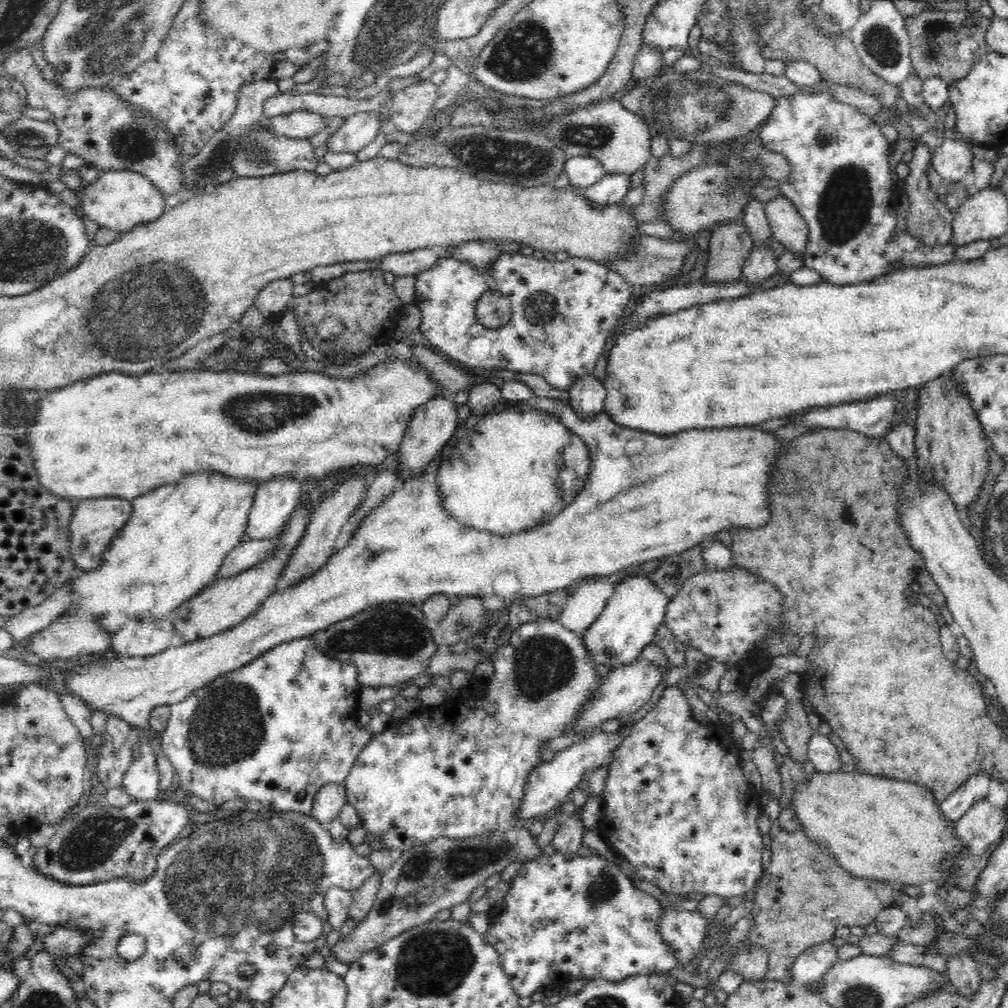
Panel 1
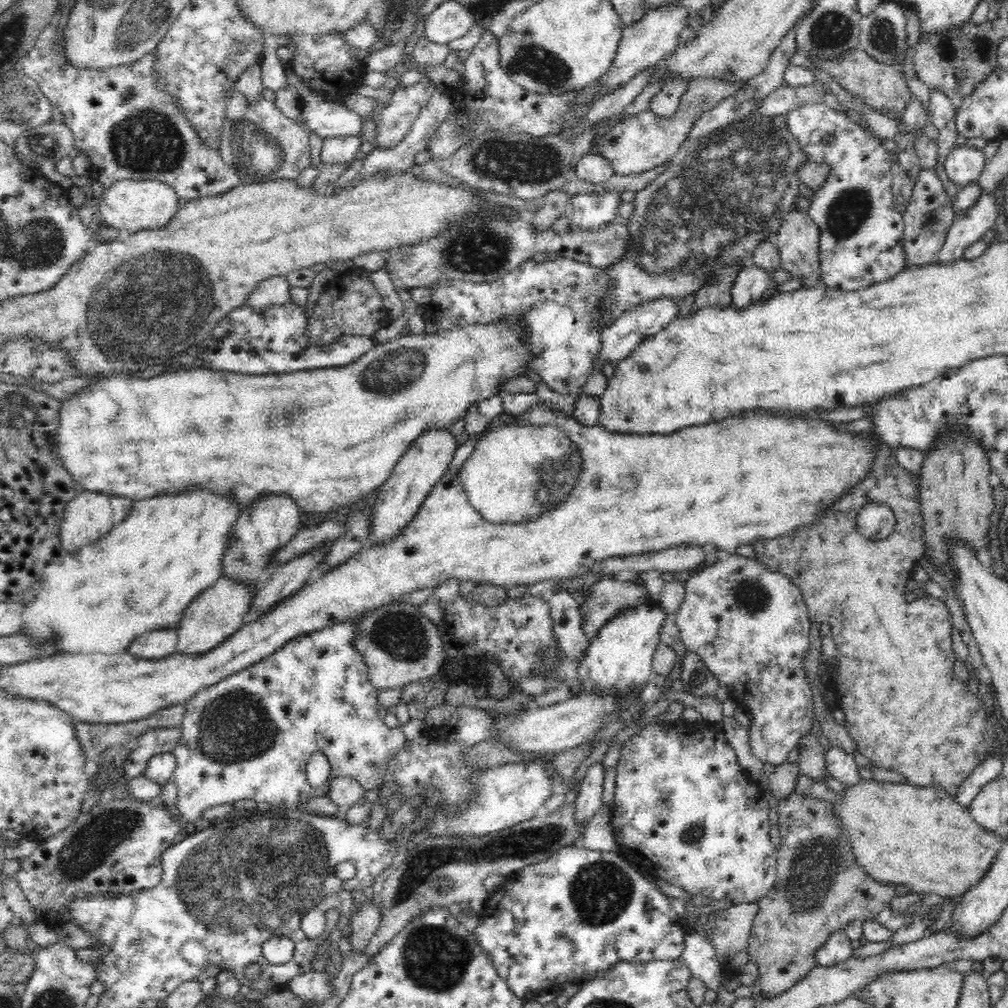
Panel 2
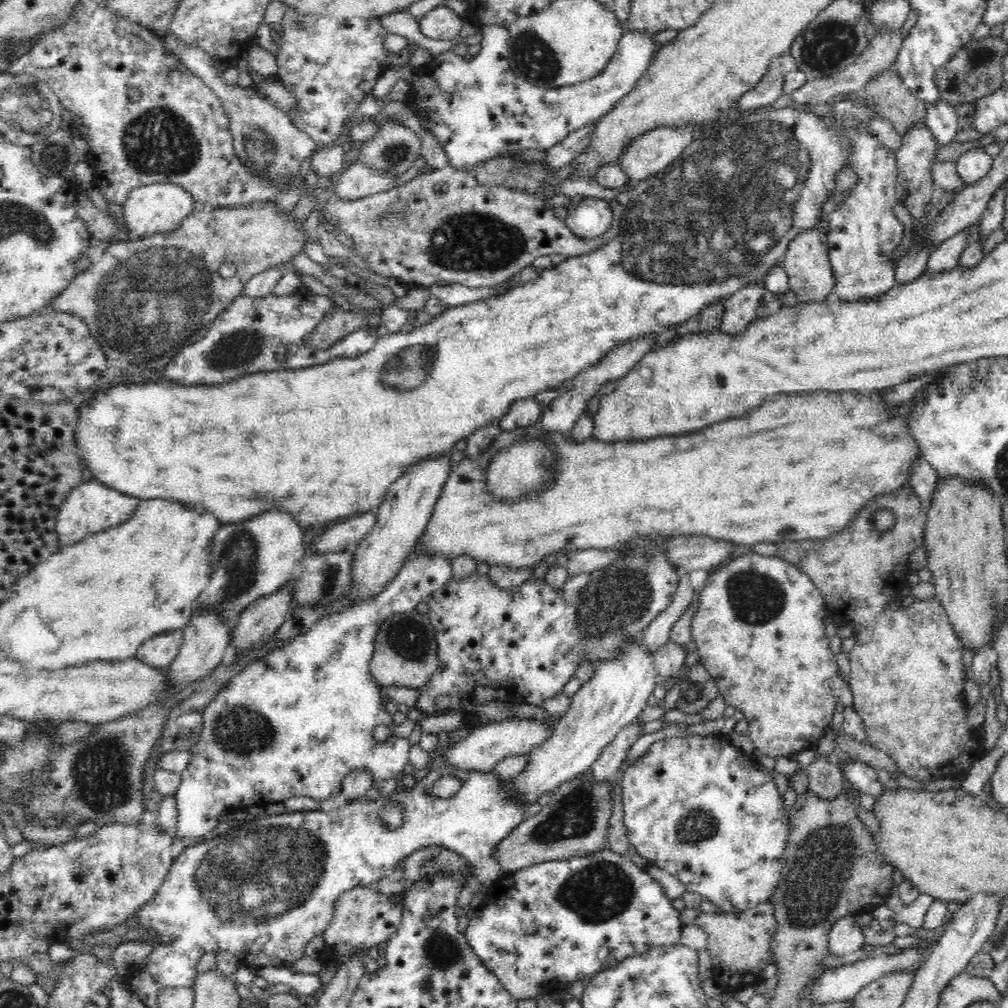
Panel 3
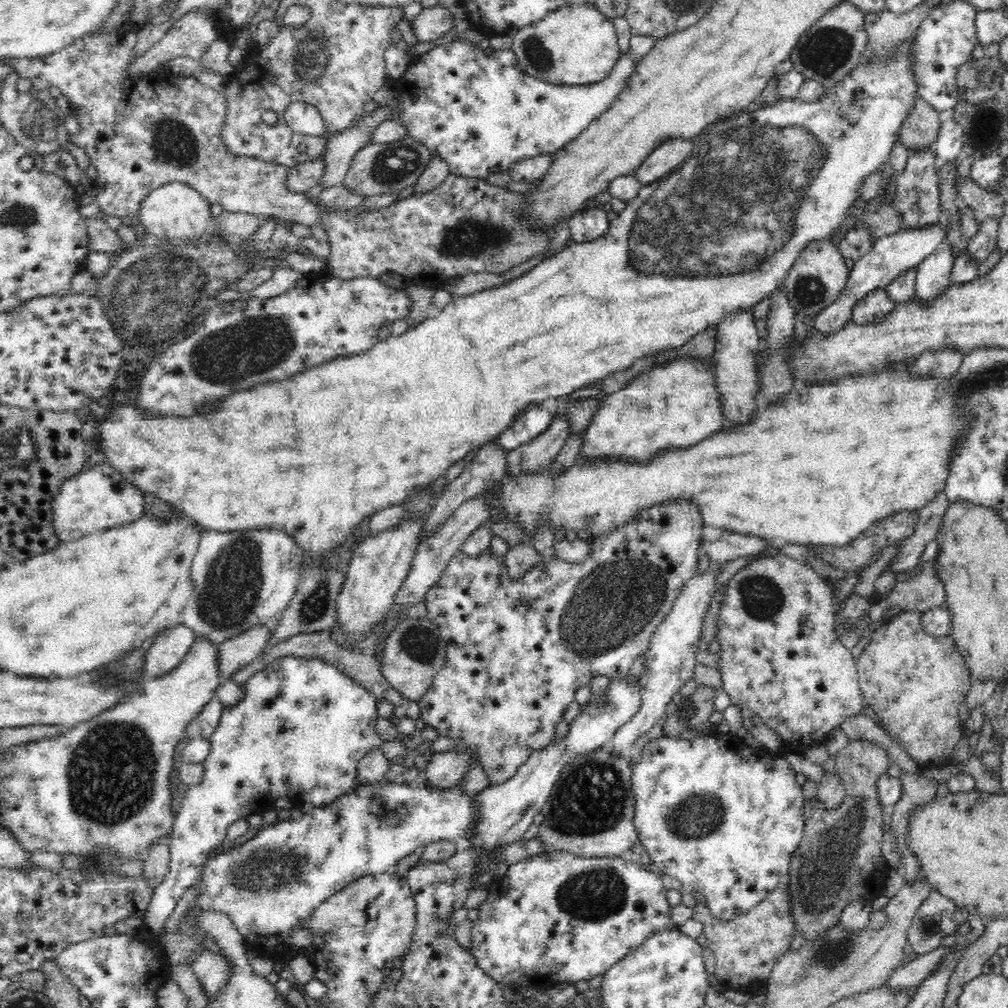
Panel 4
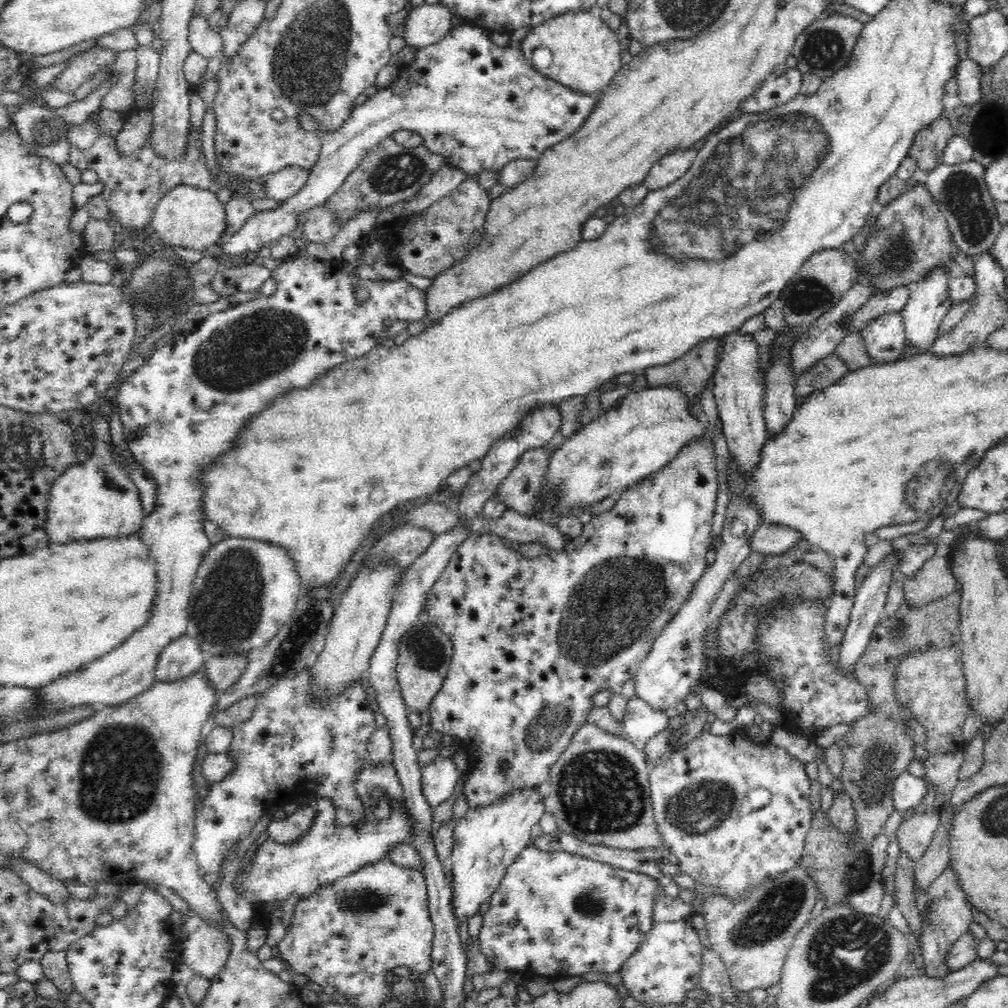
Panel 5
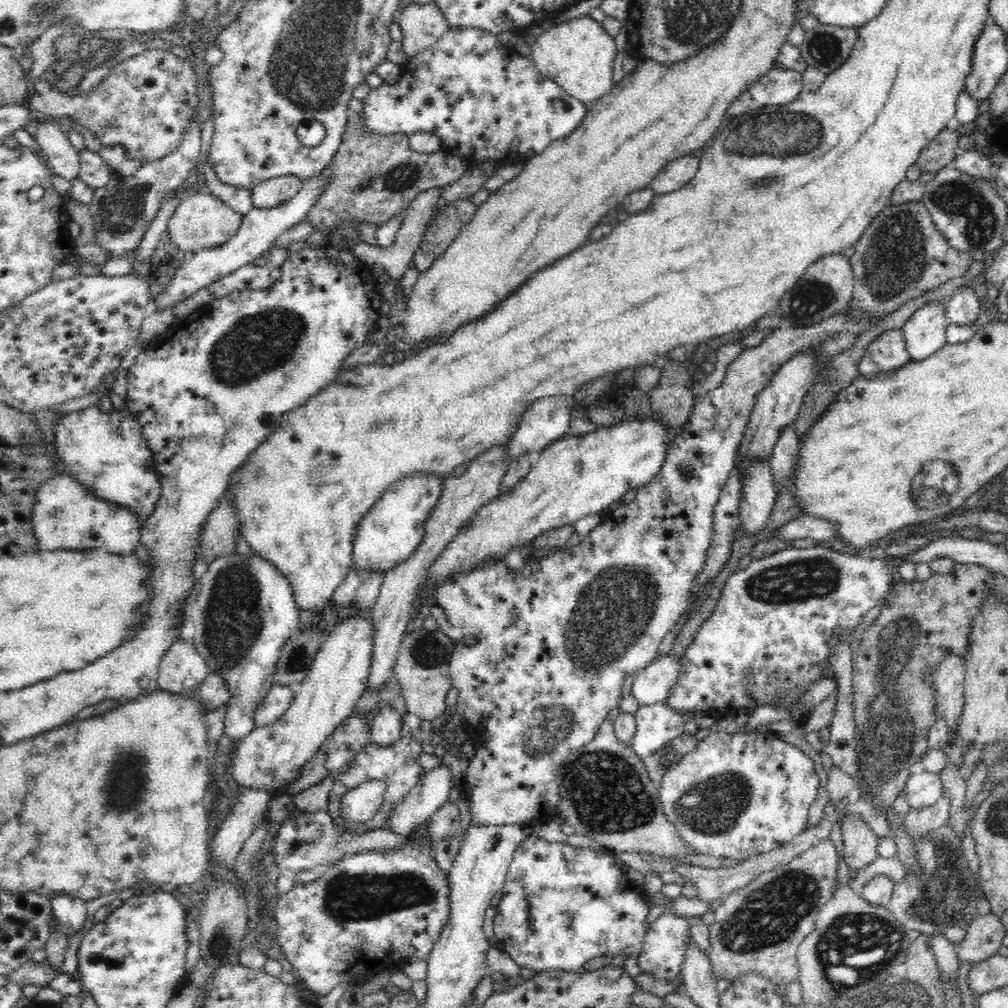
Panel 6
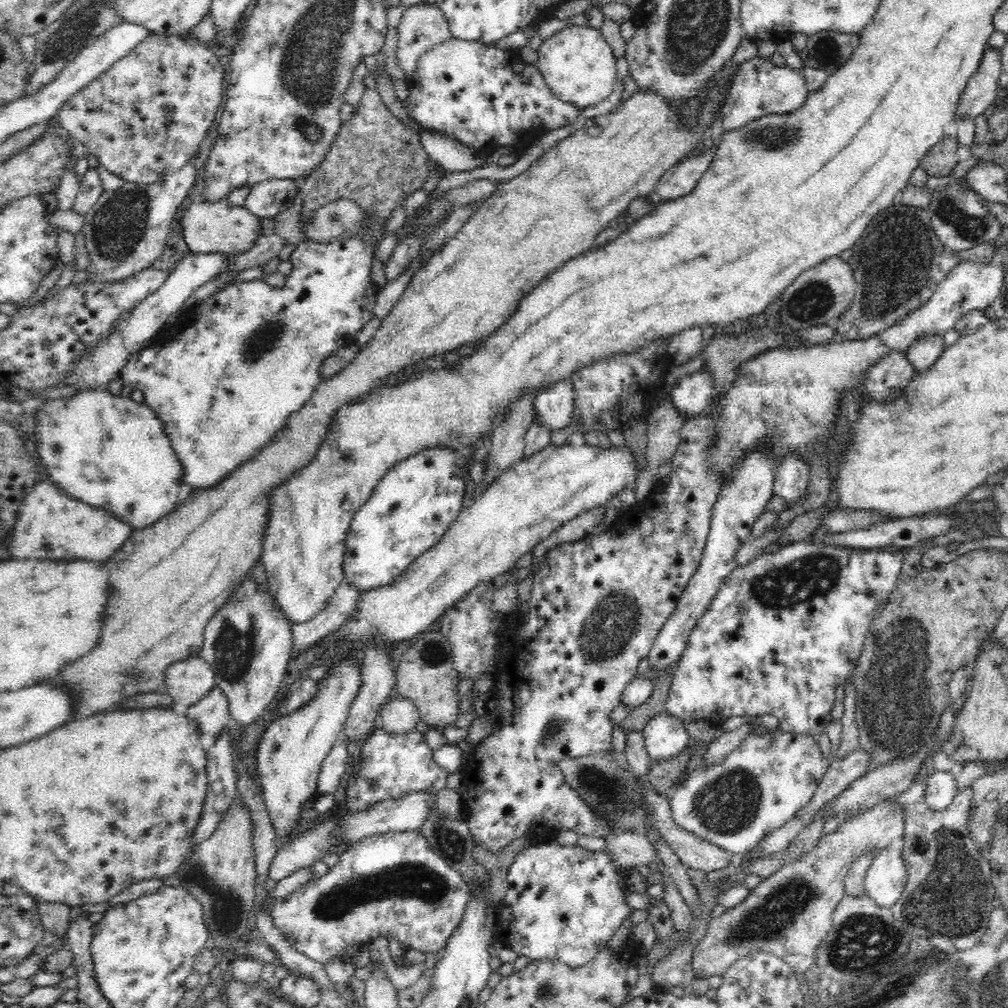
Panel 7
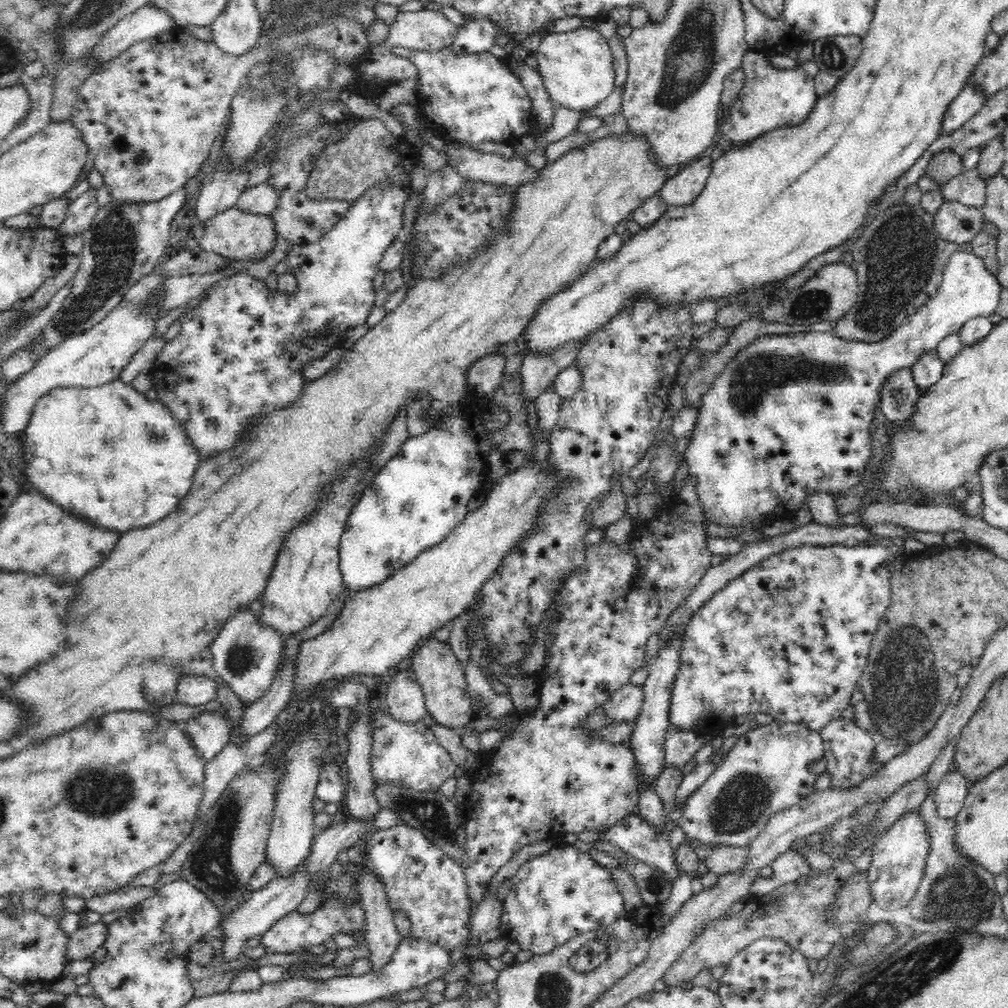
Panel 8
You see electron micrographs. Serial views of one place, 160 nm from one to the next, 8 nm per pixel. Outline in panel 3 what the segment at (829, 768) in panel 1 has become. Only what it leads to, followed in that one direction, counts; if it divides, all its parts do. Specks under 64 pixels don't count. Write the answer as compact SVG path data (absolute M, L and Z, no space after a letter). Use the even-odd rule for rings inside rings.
M856 760L844 764L841 772L845 781L852 783L854 789L876 798L882 798L889 786L878 782L876 768L866 765L863 761Z

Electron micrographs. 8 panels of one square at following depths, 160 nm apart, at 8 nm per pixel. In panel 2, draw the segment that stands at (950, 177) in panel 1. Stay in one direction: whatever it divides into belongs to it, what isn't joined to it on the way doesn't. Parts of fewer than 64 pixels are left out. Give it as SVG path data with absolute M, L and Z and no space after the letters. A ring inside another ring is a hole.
M954 146L943 162L946 174L959 187L974 183L985 164L986 157L982 150L965 146Z

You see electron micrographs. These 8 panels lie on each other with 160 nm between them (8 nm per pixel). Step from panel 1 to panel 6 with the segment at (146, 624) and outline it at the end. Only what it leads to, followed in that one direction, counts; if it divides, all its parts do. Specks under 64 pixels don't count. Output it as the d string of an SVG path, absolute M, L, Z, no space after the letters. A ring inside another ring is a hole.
M178 638L162 656L157 683L164 691L198 696L203 678L211 672L191 639Z

